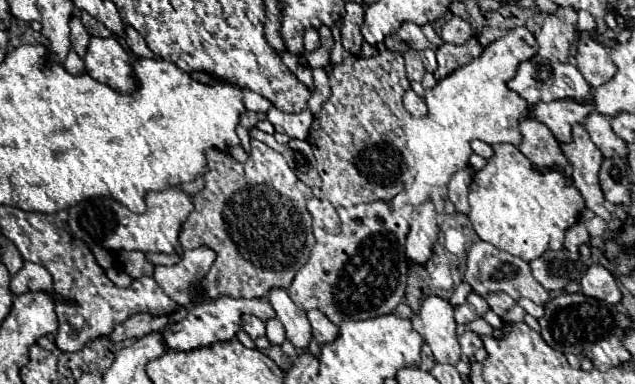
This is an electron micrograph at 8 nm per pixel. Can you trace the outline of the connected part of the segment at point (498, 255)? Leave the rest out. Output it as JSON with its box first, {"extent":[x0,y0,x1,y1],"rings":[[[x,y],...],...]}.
{"extent":[465,241,549,305],"rings":[[[477,241],[471,245],[469,253],[467,253],[467,271],[465,271],[465,281],[473,287],[473,291],[481,297],[489,295],[489,293],[495,293],[495,291],[505,291],[507,295],[511,295],[513,299],[519,299],[519,297],[527,297],[531,299],[533,303],[537,305],[543,305],[547,303],[549,299],[549,291],[543,289],[531,275],[531,269],[529,269],[529,263],[511,255],[511,253],[505,253],[485,241]]]}

